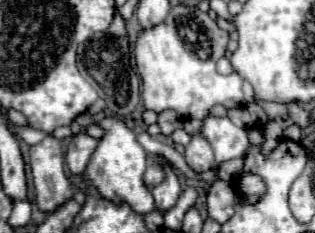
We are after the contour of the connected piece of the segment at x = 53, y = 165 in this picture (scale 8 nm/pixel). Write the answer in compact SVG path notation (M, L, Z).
M46 138L30 148L30 166L36 188L36 204L46 212L58 208L80 190L72 188L64 174L62 142L56 138Z

